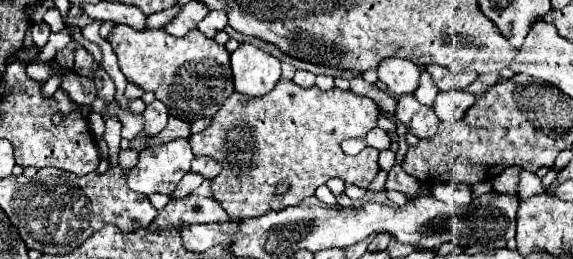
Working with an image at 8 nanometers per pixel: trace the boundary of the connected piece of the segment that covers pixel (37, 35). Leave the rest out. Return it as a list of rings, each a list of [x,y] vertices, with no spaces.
[[[44,21],[32,25],[32,39],[38,49],[42,49],[48,43],[48,37],[50,37],[50,27]]]

